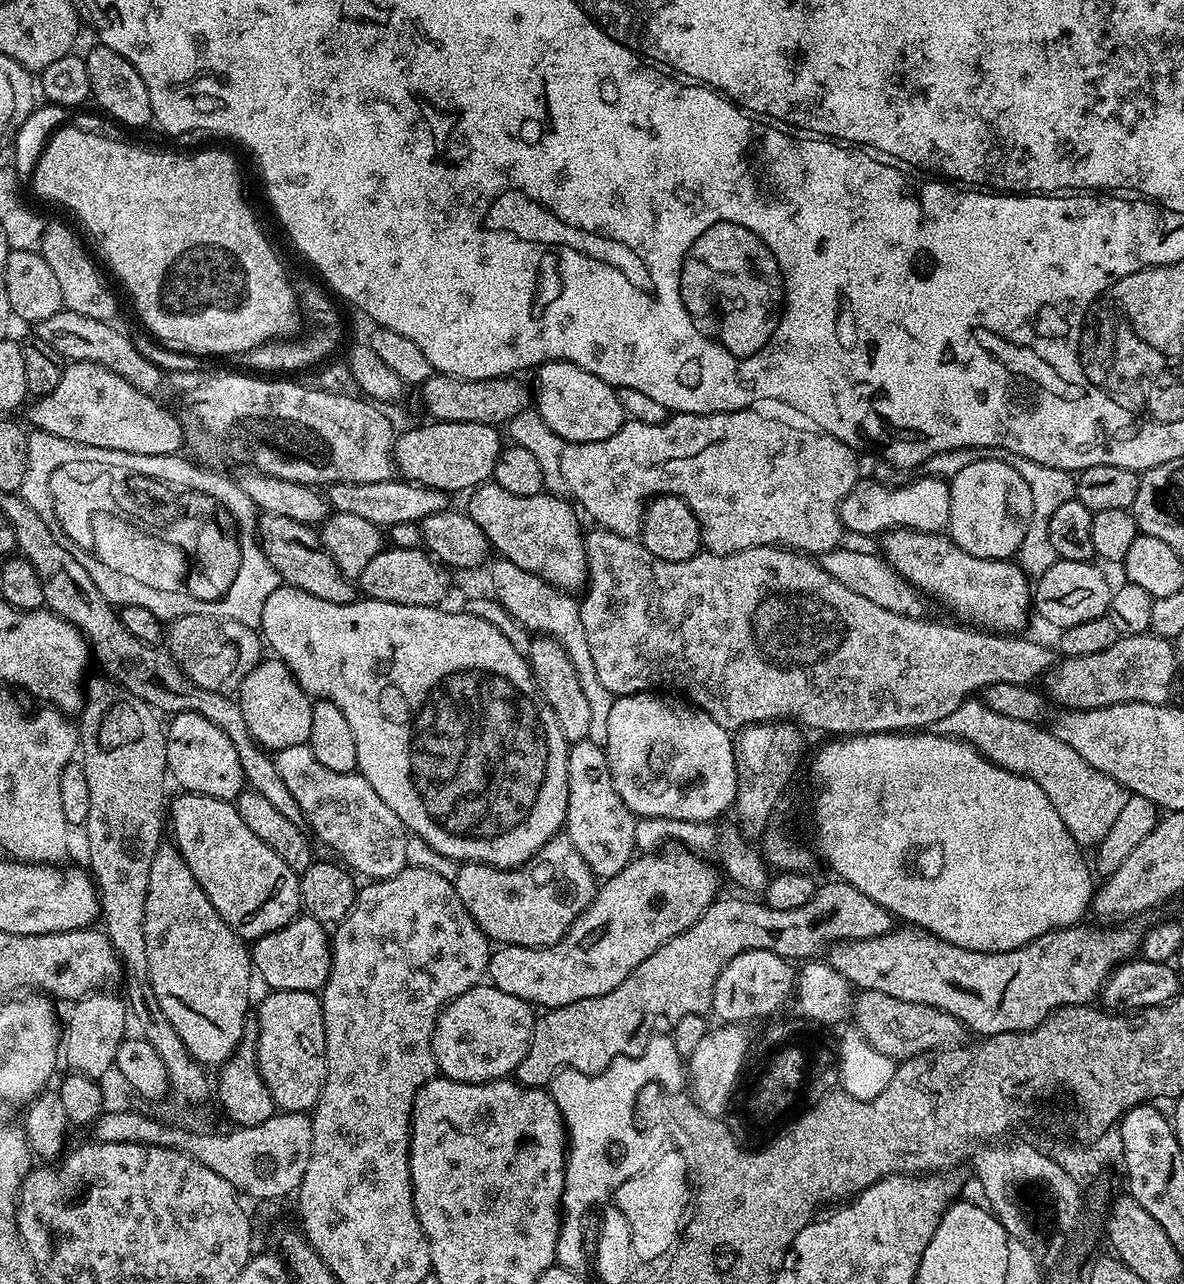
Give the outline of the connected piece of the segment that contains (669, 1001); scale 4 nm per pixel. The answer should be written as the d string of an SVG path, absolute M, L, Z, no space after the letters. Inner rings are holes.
M836 878L833 879L833 884L821 883L816 889L814 898L810 898L810 902L806 902L806 906L798 906L794 910L774 910L769 908L767 903L760 902L755 904L755 899L744 898L748 900L723 900L717 898L712 901L712 905L708 907L700 917L698 917L689 928L682 934L678 934L674 938L666 941L658 950L654 950L654 954L650 954L650 958L646 958L646 962L642 962L637 966L628 977L622 982L622 986L614 986L614 990L610 990L610 994L602 994L598 998L586 998L582 1002L574 1002L567 1004L561 1008L549 1008L537 1019L534 1030L532 1031L532 1041L528 1047L526 1058L522 1058L522 1062L516 1067L514 1073L515 1079L519 1083L525 1084L527 1088L544 1088L551 1085L552 1077L562 1068L573 1068L587 1076L597 1076L599 1072L604 1072L612 1063L620 1056L637 1056L638 1053L644 1050L644 1047L650 1043L653 1036L663 1033L665 1030L675 1029L676 1023L687 1016L704 1016L712 1011L712 999L714 998L714 986L718 982L718 974L722 974L722 970L728 965L734 957L743 952L750 950L770 950L774 954L783 956L789 962L808 962L813 958L820 958L825 955L833 946L839 945L845 940L869 940L875 936L881 936L892 931L894 927L894 917L891 912L886 911L882 906L878 906L878 902L874 902L874 898L866 898L866 894L862 894L862 890L858 890L854 886L850 886L847 882Z

